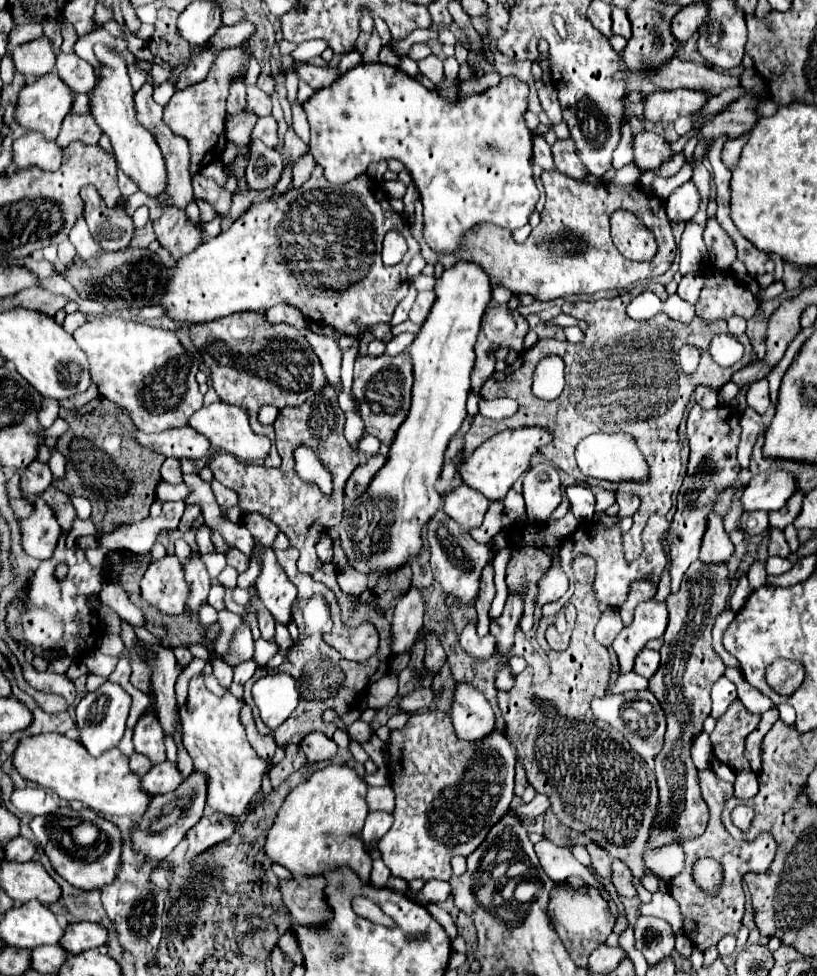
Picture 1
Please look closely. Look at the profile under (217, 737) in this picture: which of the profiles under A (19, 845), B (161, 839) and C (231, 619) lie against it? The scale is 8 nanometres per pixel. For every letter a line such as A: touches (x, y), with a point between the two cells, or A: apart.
A: apart
B: touches (207, 782)
C: apart

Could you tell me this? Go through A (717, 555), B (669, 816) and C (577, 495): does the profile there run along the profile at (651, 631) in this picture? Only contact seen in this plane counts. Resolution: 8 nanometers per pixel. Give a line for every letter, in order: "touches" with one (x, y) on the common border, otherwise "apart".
A: apart
B: touches (667, 618)
C: apart

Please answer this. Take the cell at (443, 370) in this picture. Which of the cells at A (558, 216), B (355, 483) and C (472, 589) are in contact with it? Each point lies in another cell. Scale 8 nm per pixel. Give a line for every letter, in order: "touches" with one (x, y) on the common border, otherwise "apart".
A: touches (474, 262)
B: touches (371, 480)
C: touches (431, 516)

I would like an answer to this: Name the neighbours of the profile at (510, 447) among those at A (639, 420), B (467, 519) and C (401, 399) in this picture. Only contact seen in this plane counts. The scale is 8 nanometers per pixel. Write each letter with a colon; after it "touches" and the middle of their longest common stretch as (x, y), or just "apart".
A: touches (503, 430)
B: touches (478, 490)
C: apart

